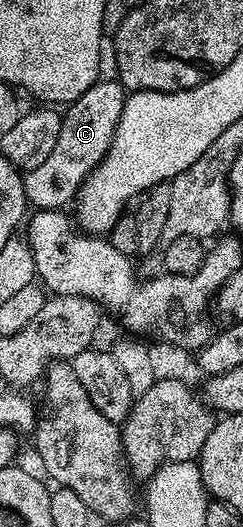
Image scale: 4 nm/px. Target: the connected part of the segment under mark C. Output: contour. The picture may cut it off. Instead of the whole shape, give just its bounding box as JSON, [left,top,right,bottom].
[24,79,127,209]

